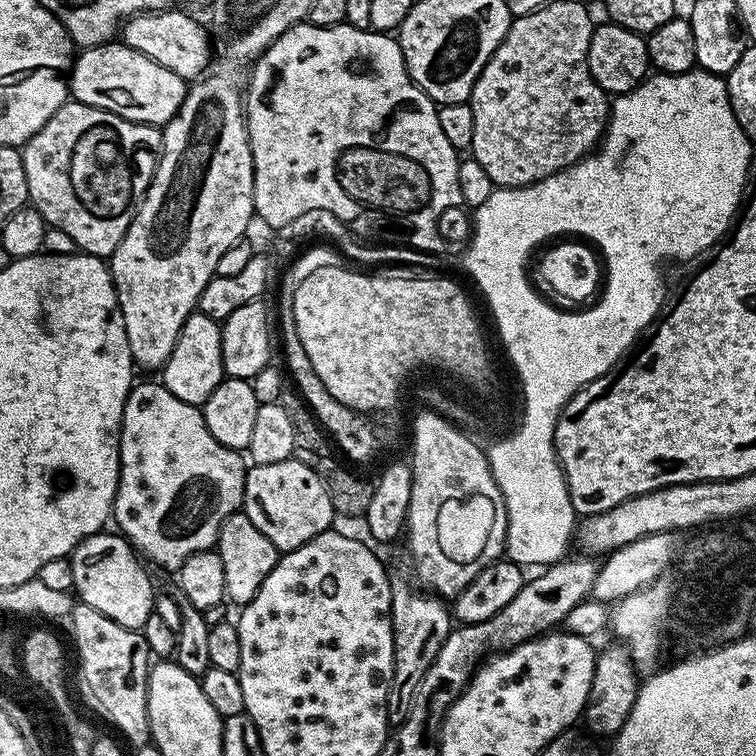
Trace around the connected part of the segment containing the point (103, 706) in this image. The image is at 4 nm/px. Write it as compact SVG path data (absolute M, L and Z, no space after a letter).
M79 602L73 603L72 614L70 617L70 625L72 624L72 640L76 643L76 656L80 659L80 696L84 699L84 704L96 716L101 716L108 724L113 724L126 739L132 743L133 749L144 747L149 743L152 731L150 730L150 722L148 721L148 670L150 667L150 653L148 650L148 643L144 637L143 631L127 628L118 622L114 622L110 618L106 618L106 614L102 614L98 610L94 610L94 606L86 606Z

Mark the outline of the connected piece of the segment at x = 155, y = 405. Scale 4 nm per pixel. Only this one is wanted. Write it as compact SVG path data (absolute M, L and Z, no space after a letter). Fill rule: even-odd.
M163 382L137 383L128 394L124 420L120 423L120 481L114 505L115 527L149 561L152 559L160 568L178 570L186 558L215 549L222 522L226 522L230 514L241 511L245 471L245 457L235 448L222 446L222 442L210 434L204 413L197 405L174 398Z

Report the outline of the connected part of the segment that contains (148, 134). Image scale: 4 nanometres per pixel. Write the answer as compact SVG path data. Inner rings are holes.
M65 102L60 109L23 145L24 173L31 207L42 214L45 225L66 230L81 253L111 257L120 245L130 222L156 173L157 153L162 148L162 132L157 125L130 122L113 112L89 104Z

